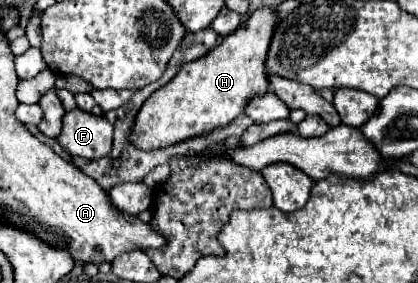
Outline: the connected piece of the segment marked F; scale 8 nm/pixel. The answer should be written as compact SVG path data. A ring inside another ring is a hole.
M72 109L62 117L62 135L58 143L72 157L100 159L112 149L112 125L104 115L90 115L82 109Z

